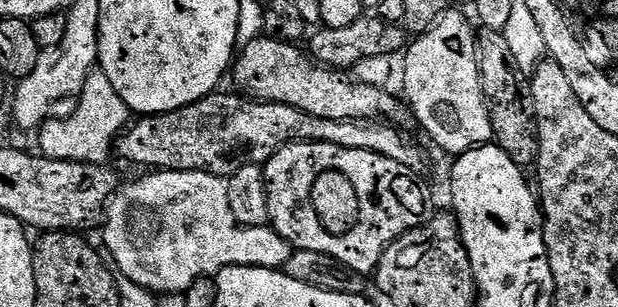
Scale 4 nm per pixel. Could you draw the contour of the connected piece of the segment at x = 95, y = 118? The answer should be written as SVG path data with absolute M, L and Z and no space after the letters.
M94 68L83 84L81 98L77 102L75 112L69 118L50 120L41 127L36 135L37 146L42 155L52 158L55 162L81 162L84 164L105 164L111 158L111 151L121 137L123 131L130 125L131 111L111 88L111 80L99 68Z

